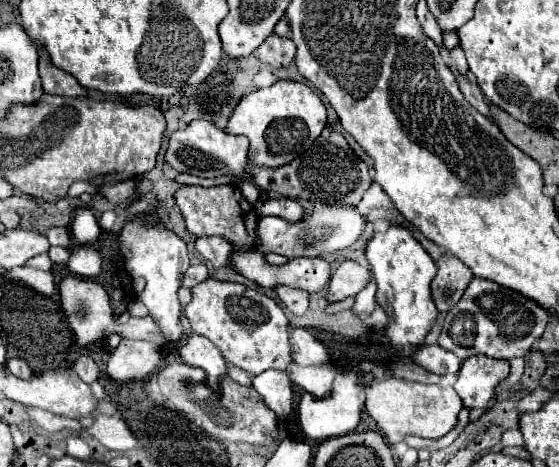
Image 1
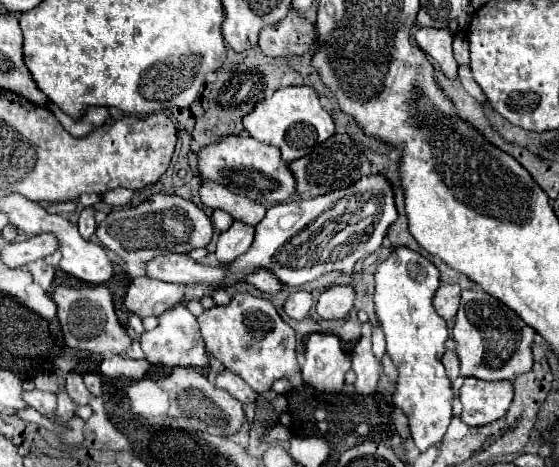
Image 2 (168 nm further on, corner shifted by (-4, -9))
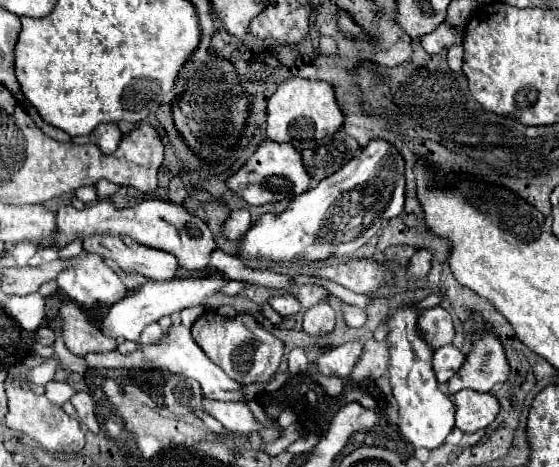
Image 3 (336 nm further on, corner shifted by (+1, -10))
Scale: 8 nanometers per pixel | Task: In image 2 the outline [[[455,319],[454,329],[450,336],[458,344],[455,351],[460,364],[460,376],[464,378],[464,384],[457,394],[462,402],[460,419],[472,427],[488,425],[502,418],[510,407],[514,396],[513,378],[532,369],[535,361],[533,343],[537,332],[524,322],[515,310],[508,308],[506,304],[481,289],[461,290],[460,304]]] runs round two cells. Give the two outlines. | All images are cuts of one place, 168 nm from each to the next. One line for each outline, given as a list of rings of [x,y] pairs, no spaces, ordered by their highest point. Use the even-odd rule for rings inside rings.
[[[461,290],[461,299],[456,313],[455,324],[452,333],[456,346],[456,354],[460,364],[460,376],[472,377],[484,381],[513,381],[514,377],[521,376],[532,369],[535,361],[533,355],[533,343],[536,330],[533,330],[515,310],[508,308],[506,304],[487,294],[484,290]]]
[[[474,376],[464,378],[464,384],[459,391],[457,397],[462,402],[460,419],[472,427],[488,425],[502,418],[514,396],[513,381],[484,381]]]

